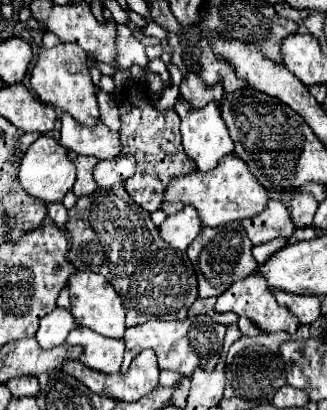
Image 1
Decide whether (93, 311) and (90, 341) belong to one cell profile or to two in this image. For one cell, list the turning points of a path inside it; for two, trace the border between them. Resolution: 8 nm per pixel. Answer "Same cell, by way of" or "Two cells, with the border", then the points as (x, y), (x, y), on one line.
Two cells, with the border (77, 325), (90, 328), (90, 330), (93, 330), (94, 332), (101, 334), (102, 336), (123, 339)

